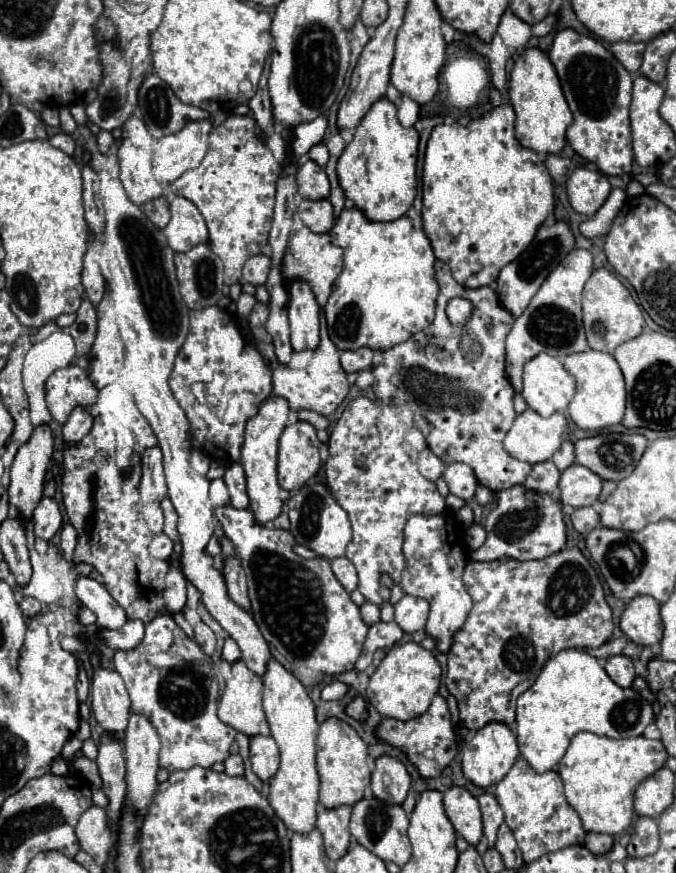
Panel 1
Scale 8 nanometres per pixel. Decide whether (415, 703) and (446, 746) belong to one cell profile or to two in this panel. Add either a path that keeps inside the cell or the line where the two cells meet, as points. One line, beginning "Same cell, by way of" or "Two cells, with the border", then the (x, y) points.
Two cells, with the border (383, 717), (403, 721), (417, 718), (428, 710), (428, 706), (430, 706), (434, 696), (438, 693)

